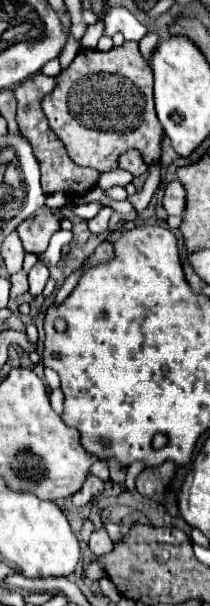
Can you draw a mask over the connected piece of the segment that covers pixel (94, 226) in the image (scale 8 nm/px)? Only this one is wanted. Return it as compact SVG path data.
M103 207L91 221L89 221L89 231L99 235L99 233L105 233L107 231L107 221L113 214L113 209L110 207Z

